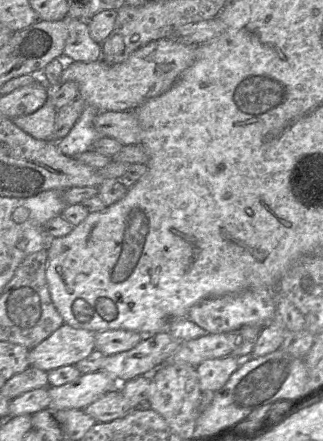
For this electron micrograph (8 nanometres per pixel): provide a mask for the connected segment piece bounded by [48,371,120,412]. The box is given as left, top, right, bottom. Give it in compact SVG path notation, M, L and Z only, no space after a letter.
M103 371L81 374L79 378L63 386L49 386L49 409L55 412L66 409L84 410L90 404L115 388L117 384L120 383L117 383Z

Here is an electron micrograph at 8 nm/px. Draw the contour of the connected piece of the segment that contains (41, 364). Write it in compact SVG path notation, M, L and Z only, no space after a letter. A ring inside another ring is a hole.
M64 323L30 350L30 367L48 372L77 364L95 350L95 334Z

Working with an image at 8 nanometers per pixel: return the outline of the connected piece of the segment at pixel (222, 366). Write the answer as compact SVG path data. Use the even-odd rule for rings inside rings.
M232 355L203 361L196 367L201 392L222 389L238 368L239 360Z

